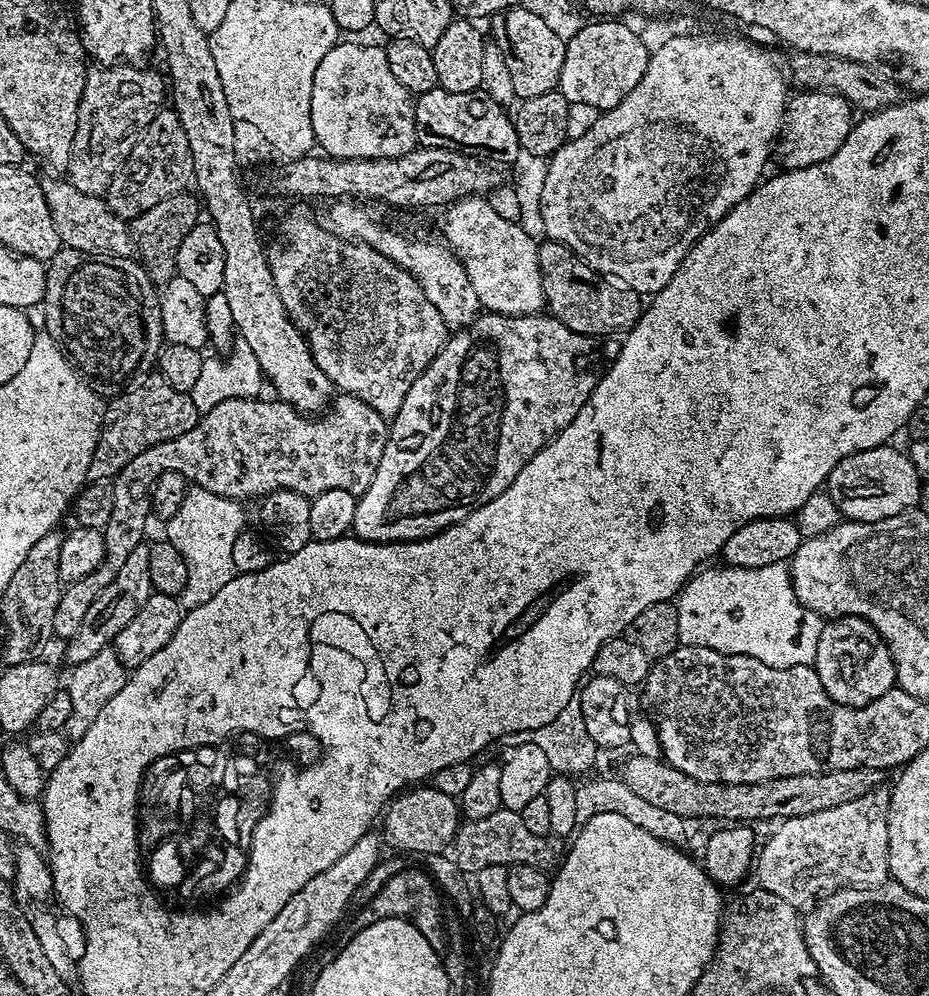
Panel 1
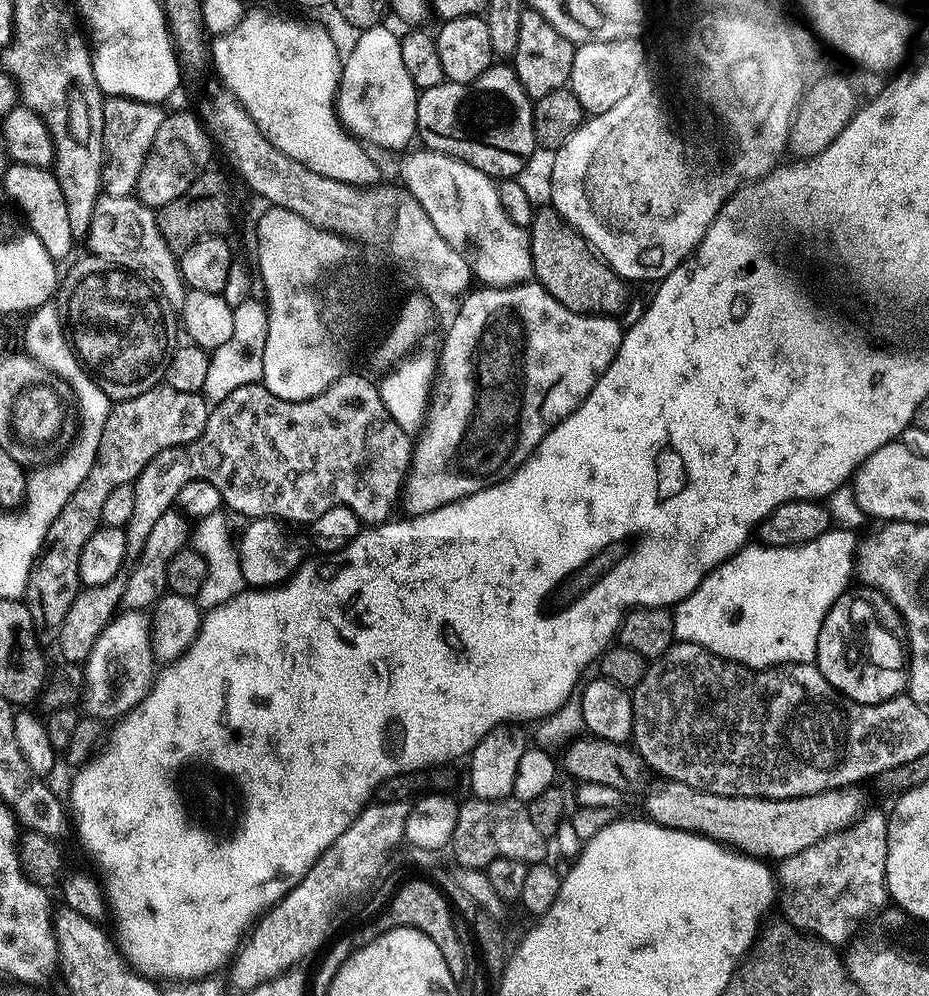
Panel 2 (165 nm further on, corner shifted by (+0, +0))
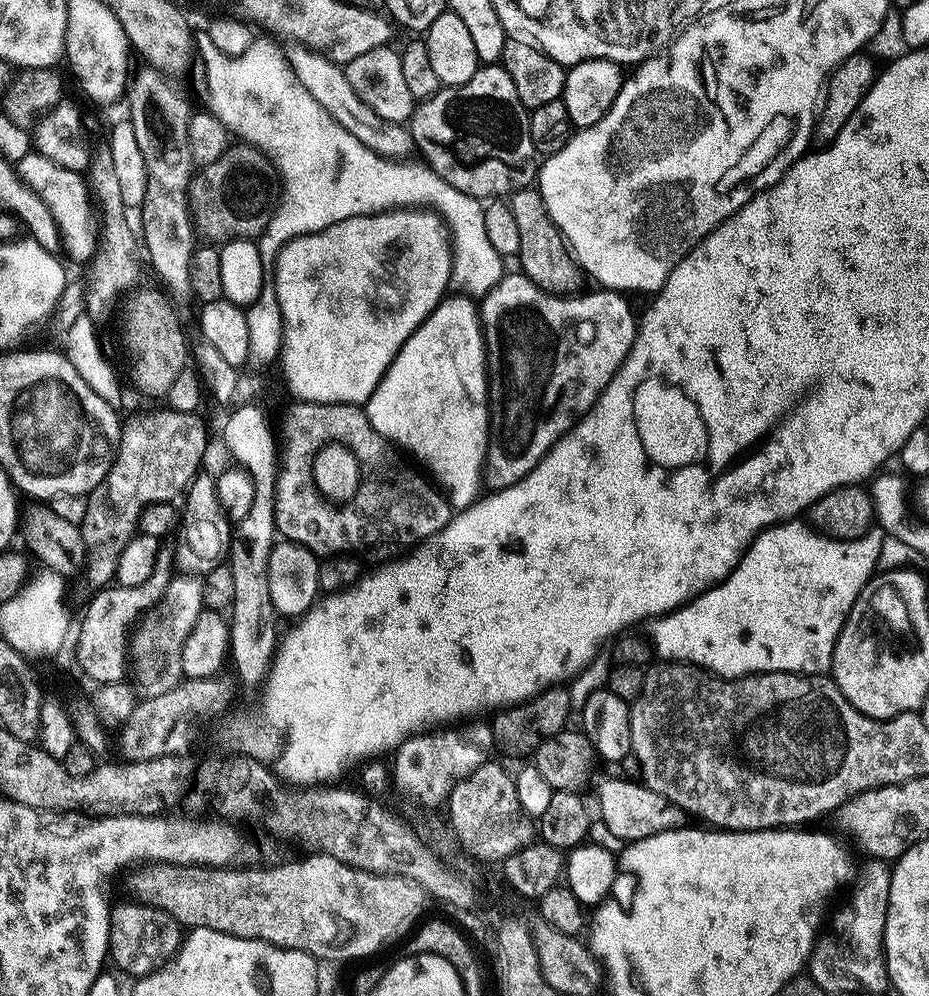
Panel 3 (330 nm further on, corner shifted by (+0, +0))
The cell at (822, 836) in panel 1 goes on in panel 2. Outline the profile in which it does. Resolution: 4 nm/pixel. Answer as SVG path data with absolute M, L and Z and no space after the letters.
M876 812L868 815L863 815L849 828L830 834L814 842L814 846L806 846L806 850L779 861L778 884L783 895L784 892L788 895L784 900L787 923L825 944L847 945L861 931L856 920L871 912L879 913L889 903L886 882L888 816Z

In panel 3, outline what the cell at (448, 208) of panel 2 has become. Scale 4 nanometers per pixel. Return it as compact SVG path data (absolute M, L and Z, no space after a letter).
M297 47L295 51L296 53L291 53L290 59L292 61L292 69L296 71L296 76L302 82L302 86L306 86L306 90L310 90L310 94L314 94L314 100L327 110L344 129L350 130L354 134L354 138L358 138L358 142L362 142L362 146L366 146L371 152L383 158L406 158L402 156L413 155L412 134L407 127L393 126L387 122L373 122L371 119L368 119L369 121L360 120L360 112L362 113L360 99L350 91L348 80L344 77L341 65L331 64L324 56L320 56L316 52L309 52L301 47Z

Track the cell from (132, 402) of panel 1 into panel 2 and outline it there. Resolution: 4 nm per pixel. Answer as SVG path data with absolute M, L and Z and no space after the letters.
M159 383L129 400L111 405L106 426L102 430L102 442L98 442L98 454L86 482L70 494L70 502L62 506L62 514L54 518L44 539L44 547L32 563L28 585L22 600L30 610L30 618L41 638L55 637L66 613L74 606L74 598L80 593L78 558L82 558L82 546L86 538L94 534L102 524L102 506L114 486L132 484L146 470L148 463L162 450L177 448L194 442L202 434L208 421L210 404L201 393L174 390L169 384Z

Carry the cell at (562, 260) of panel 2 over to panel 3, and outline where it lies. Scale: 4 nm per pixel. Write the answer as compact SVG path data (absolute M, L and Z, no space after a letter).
M532 186L519 188L511 193L507 205L514 214L514 222L518 226L518 263L521 264L519 267L523 275L530 277L543 292L550 292L553 296L571 296L579 293L580 283L586 280L585 273L574 259L564 237L556 229L556 223L550 218L539 191Z

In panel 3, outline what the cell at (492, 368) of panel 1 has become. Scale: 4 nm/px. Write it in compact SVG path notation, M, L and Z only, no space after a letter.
M509 271L501 280L482 297L478 304L478 319L486 329L486 339L484 341L484 351L486 353L486 403L488 405L488 442L486 445L486 468L496 475L497 485L507 486L520 480L527 474L545 455L548 448L552 446L576 423L577 419L595 403L601 389L612 380L612 375L617 371L621 361L626 354L634 338L638 327L637 317L632 317L632 308L620 297L621 293L616 290L595 290L596 292L585 291L583 294L573 294L571 296L553 296L550 292L543 292L530 277L521 274L519 271Z

